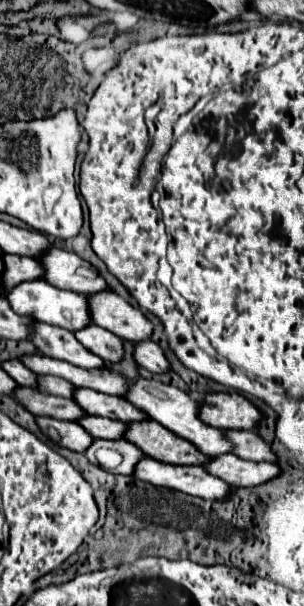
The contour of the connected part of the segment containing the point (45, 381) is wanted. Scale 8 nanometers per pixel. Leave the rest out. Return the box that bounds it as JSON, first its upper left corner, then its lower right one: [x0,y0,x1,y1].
[38,376,74,398]

